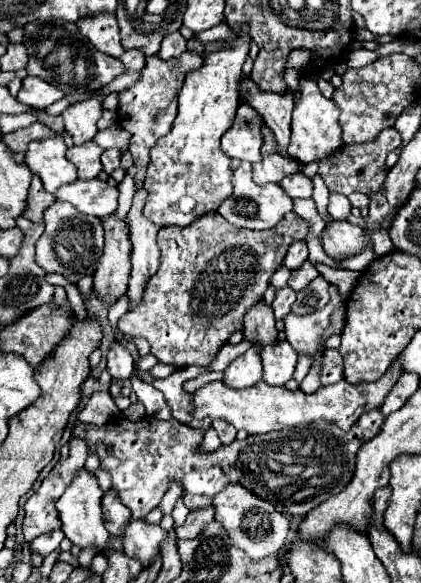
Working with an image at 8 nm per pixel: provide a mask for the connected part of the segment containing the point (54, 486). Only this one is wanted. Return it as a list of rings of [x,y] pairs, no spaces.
[[[72,437],[70,441],[70,455],[68,459],[64,461],[58,461],[52,471],[48,473],[48,477],[42,481],[40,489],[26,501],[24,505],[24,511],[26,511],[26,517],[24,517],[24,525],[22,525],[22,531],[24,531],[24,537],[26,541],[32,541],[36,539],[40,533],[48,533],[48,531],[54,531],[54,529],[60,529],[60,519],[58,519],[58,513],[56,513],[56,507],[54,503],[60,499],[60,495],[64,493],[64,489],[68,487],[68,481],[72,481],[76,469],[82,469],[84,463],[86,463],[86,457],[88,457],[88,445],[84,439],[80,437]]]

